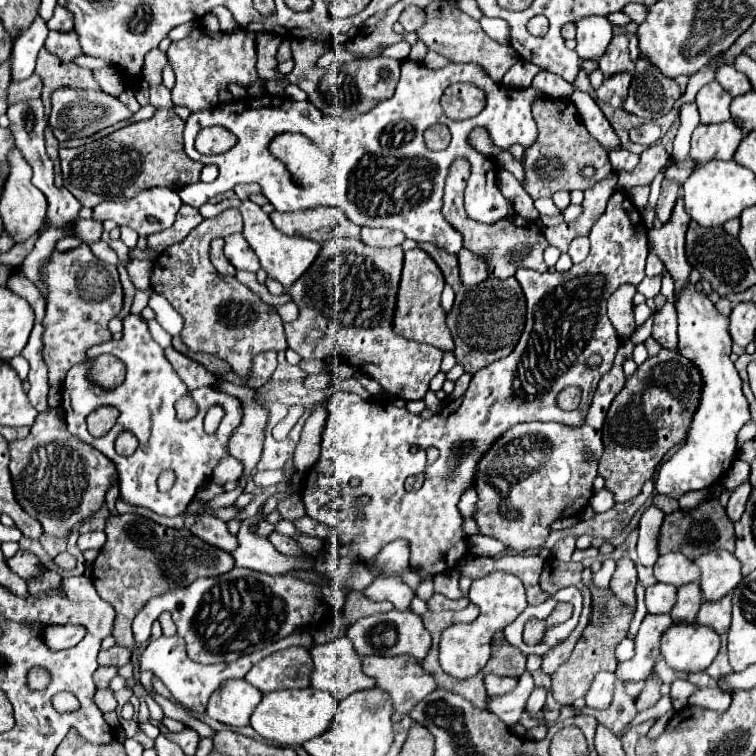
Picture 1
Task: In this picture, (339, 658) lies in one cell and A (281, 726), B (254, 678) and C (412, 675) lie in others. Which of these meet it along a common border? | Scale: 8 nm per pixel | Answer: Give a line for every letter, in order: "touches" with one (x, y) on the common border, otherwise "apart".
A: touches (324, 690)
B: touches (312, 665)
C: touches (367, 674)

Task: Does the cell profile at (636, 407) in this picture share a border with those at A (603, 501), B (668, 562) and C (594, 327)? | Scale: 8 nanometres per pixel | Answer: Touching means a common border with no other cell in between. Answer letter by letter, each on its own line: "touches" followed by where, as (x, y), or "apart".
A: touches (611, 494)
B: apart
C: apart

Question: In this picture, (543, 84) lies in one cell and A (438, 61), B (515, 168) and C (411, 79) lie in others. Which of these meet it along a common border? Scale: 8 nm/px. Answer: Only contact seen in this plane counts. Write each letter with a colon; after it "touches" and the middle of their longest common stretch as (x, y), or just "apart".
A: apart
B: apart
C: touches (537, 90)

